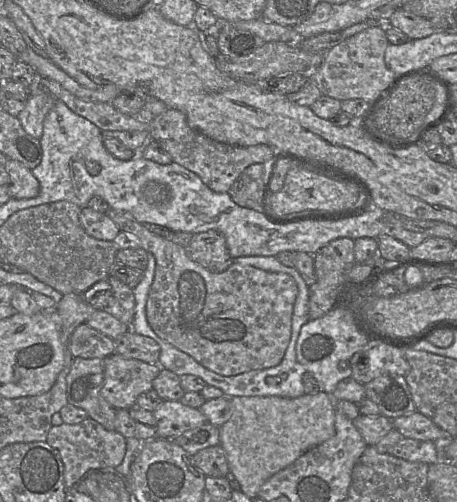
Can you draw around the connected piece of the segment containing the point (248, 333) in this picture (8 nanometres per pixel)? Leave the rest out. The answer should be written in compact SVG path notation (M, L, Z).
M110 207L106 211L106 215L117 224L120 231L135 235L140 241L140 247L145 251L152 253L156 259L154 280L150 287L146 302L146 317L152 330L163 341L185 352L208 370L211 370L212 372L222 376L234 376L251 370L272 368L281 363L290 343L293 309L299 293L298 285L292 276L282 272L268 272L253 266L240 265L235 263L230 265L226 270L222 272L213 273L200 266L198 263L194 262L189 257L186 249L183 246L171 241L170 239L158 236L149 231L142 223L138 222L130 212Z

